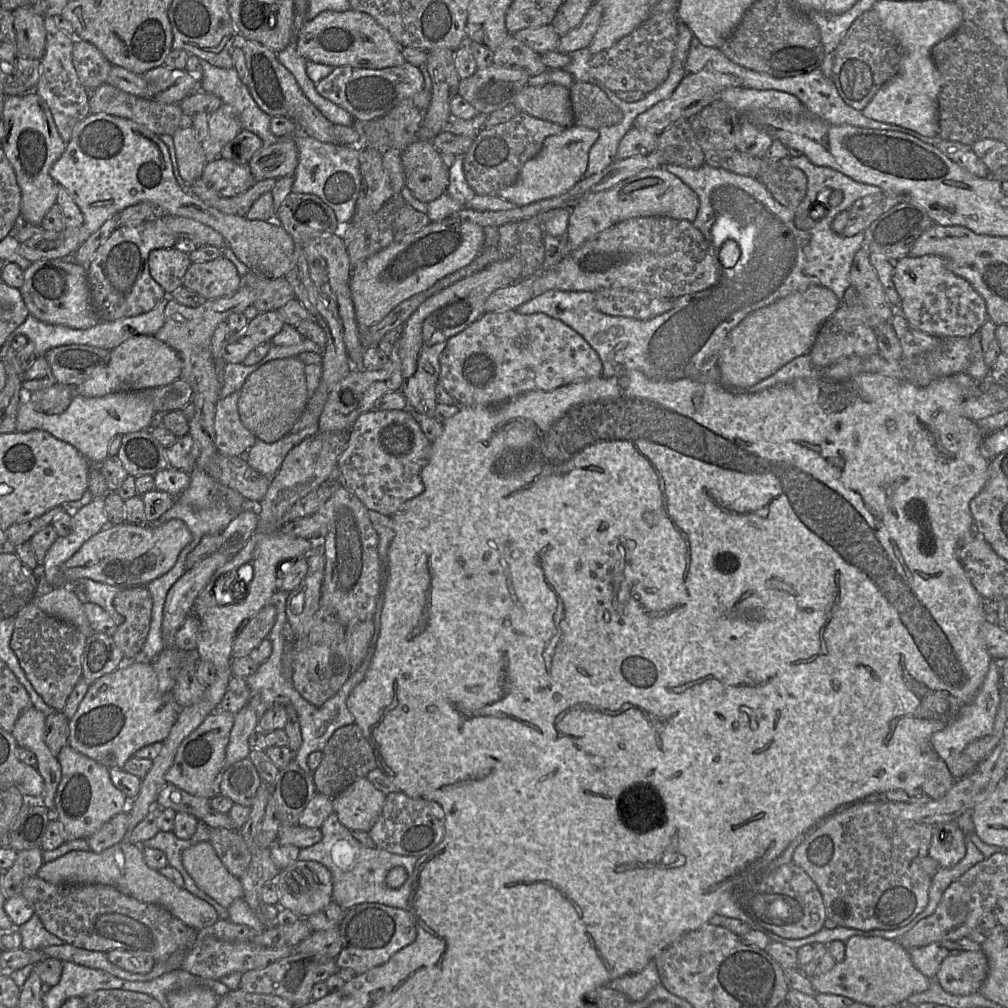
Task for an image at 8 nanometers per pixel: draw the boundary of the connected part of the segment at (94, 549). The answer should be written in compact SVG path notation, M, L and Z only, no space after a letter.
M171 519L158 525L131 523L115 525L88 539L61 566L61 581L74 582L80 578L89 578L118 587L146 586L169 571L180 552L191 541L191 532L180 519Z

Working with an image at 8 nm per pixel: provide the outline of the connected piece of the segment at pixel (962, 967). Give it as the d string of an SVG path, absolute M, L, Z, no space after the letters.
M959 951L947 956L935 976L941 987L948 993L966 996L980 992L988 974L988 960L985 953Z

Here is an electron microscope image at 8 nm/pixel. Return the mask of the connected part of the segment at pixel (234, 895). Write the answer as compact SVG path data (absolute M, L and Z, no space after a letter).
M209 841L184 850L182 863L196 886L222 907L227 909L236 899L243 898L240 878L227 870Z

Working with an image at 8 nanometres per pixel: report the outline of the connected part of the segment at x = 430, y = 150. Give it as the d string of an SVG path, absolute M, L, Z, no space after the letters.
M418 139L401 153L406 186L428 203L447 191L449 170L432 142Z

